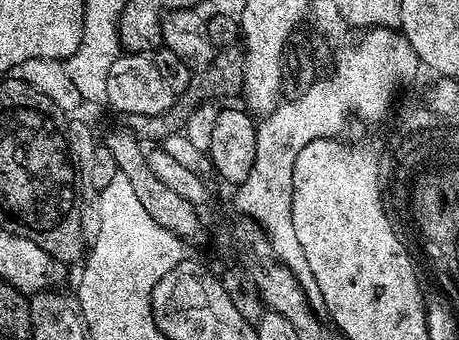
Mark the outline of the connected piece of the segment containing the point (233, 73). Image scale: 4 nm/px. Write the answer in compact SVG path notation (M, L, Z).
M240 45L228 46L221 50L207 69L198 70L190 77L187 88L182 94L174 97L171 108L167 108L167 112L156 114L155 116L132 116L131 131L134 137L142 144L161 144L164 143L167 136L175 136L182 133L187 120L191 120L191 112L195 112L195 108L199 108L205 102L222 100L221 98L227 96L234 95L236 97L240 93L243 70L244 57Z

